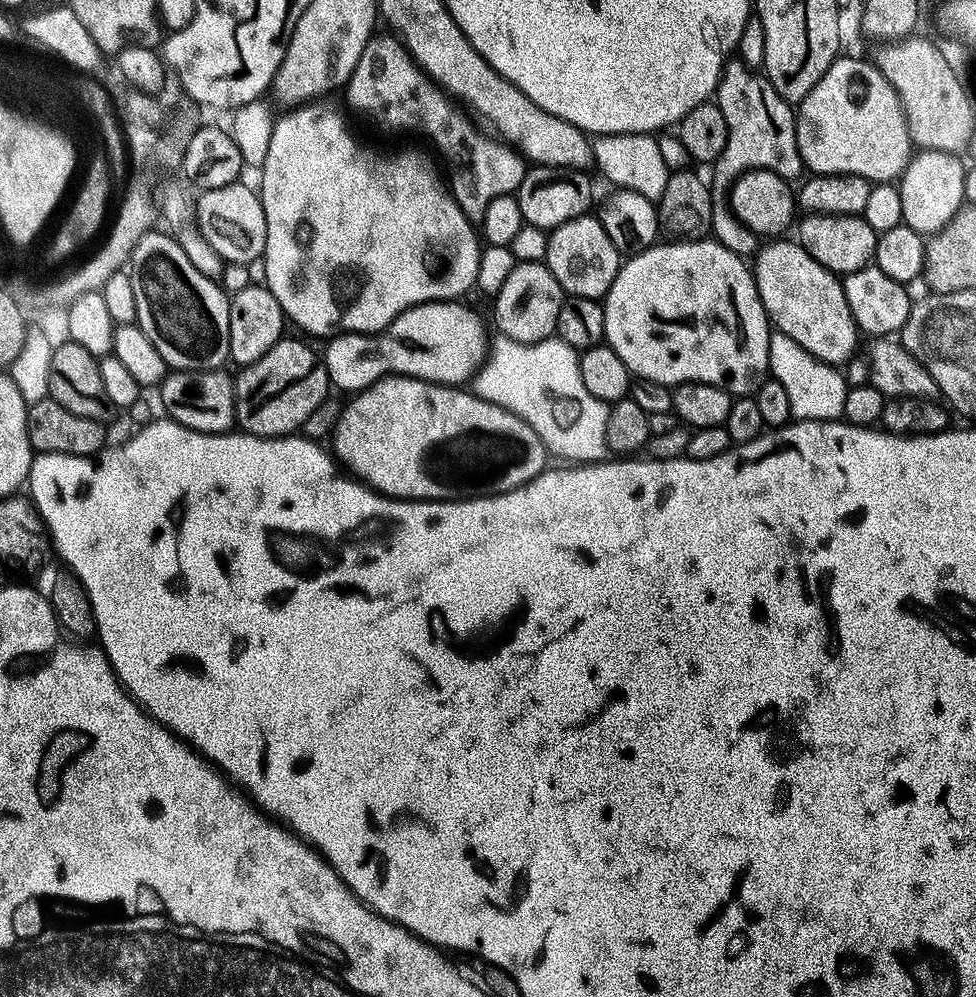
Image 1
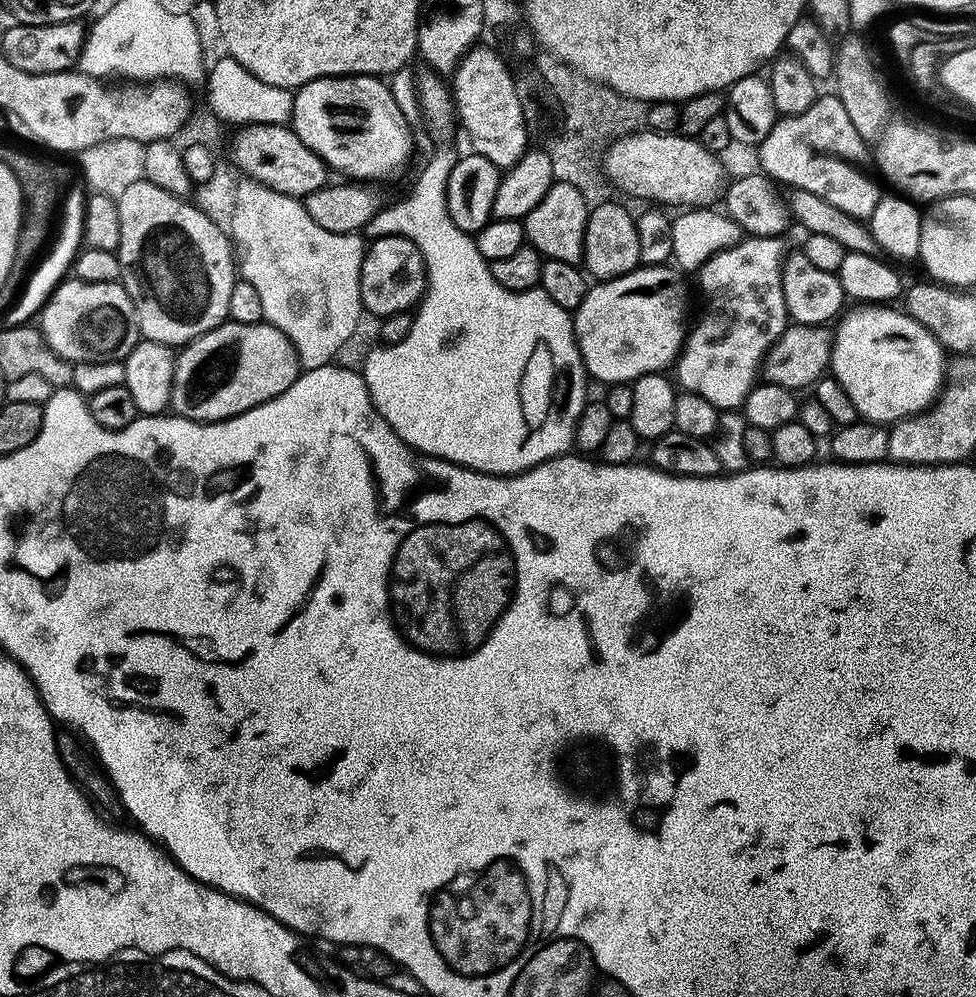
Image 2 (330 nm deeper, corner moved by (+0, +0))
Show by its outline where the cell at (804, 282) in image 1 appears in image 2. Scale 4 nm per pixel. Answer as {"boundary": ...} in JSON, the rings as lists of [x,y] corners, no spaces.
{"boundary":[[[892,306],[850,308],[834,324],[830,372],[840,383],[842,390],[850,394],[850,402],[854,402],[857,413],[865,421],[891,426],[898,420],[906,420],[933,407],[946,380],[946,349],[937,342],[931,330],[920,325],[904,310],[895,312]]]}

